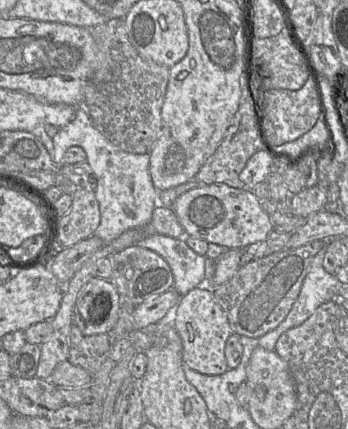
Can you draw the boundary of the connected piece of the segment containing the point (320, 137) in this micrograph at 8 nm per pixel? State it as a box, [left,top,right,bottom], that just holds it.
[273,110,330,159]

